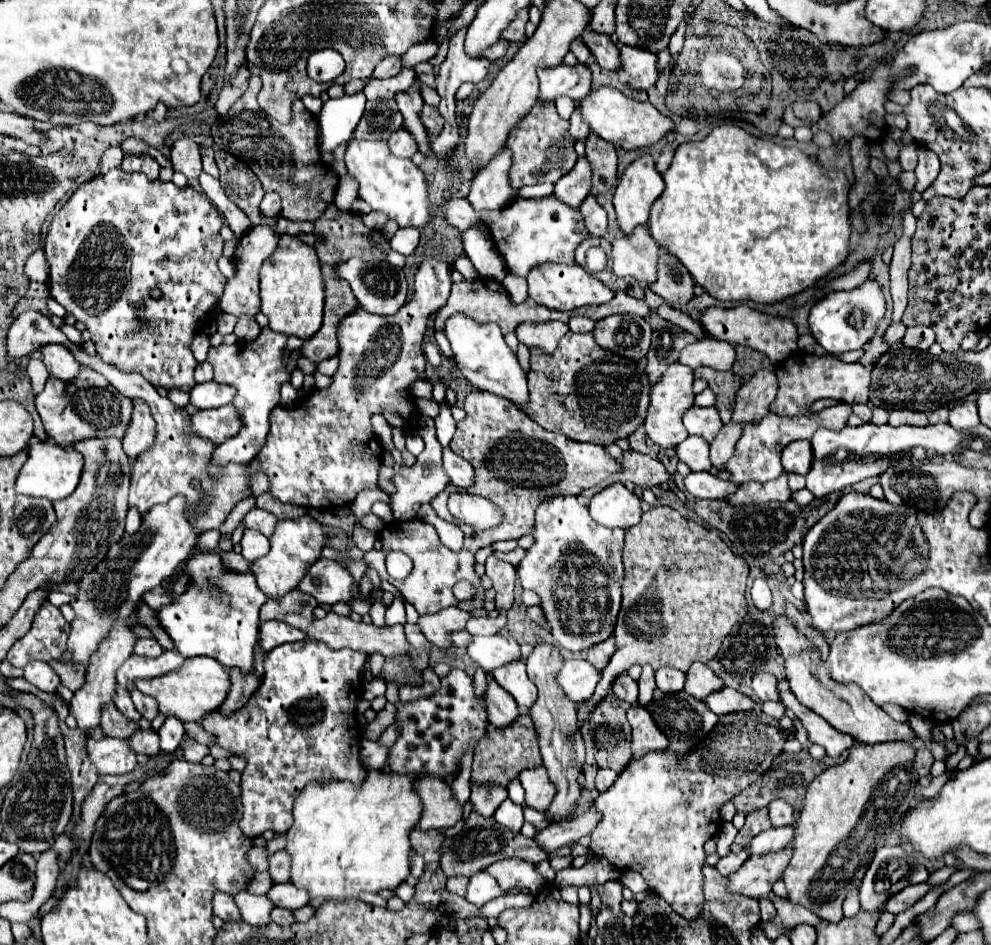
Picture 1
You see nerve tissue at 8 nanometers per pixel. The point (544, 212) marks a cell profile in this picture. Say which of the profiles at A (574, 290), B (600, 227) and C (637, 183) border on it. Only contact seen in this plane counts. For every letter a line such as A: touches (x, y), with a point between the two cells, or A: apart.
A: touches (550, 262)
B: touches (584, 221)
C: apart

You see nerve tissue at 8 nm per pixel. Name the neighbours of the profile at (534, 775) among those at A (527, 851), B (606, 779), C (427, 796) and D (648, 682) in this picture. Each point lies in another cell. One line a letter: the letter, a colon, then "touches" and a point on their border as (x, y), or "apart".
A: apart
B: apart
C: apart
D: apart

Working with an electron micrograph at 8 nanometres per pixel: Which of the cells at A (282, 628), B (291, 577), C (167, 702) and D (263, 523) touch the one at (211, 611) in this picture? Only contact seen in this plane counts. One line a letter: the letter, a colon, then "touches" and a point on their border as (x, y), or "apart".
A: touches (258, 631)
B: touches (257, 584)
C: touches (211, 657)
D: apart

